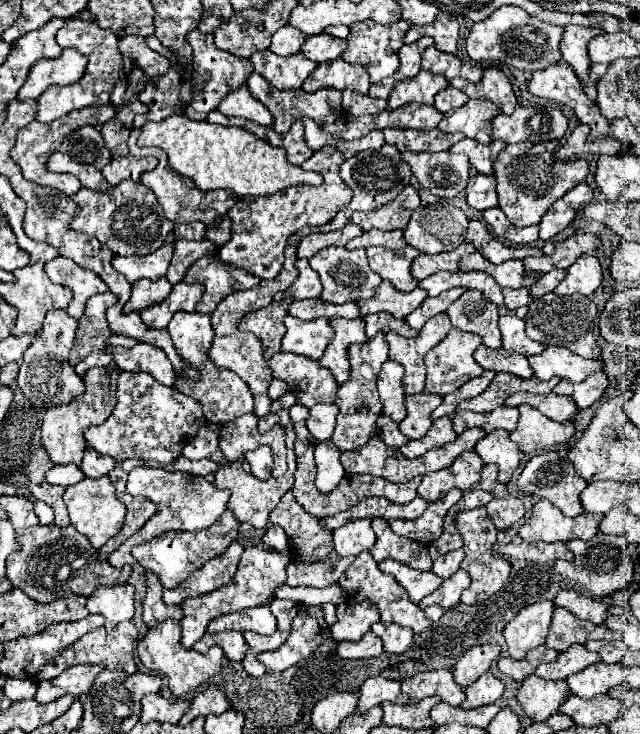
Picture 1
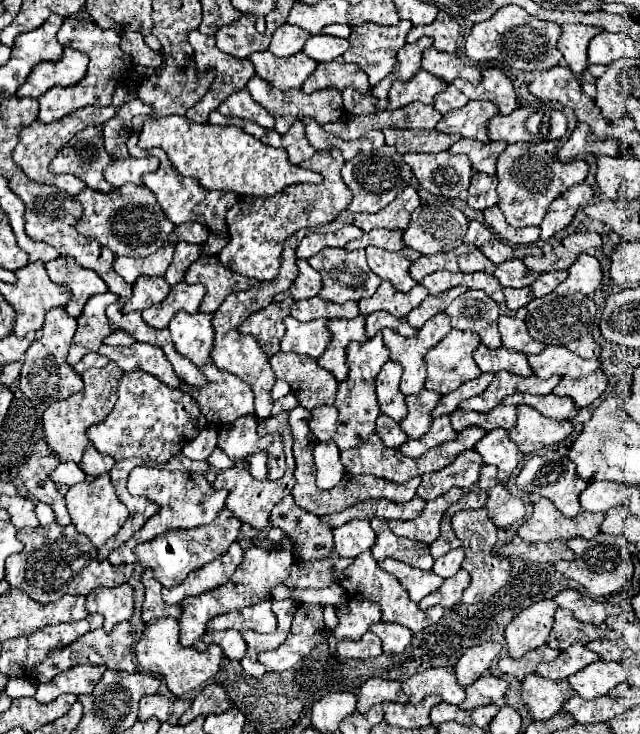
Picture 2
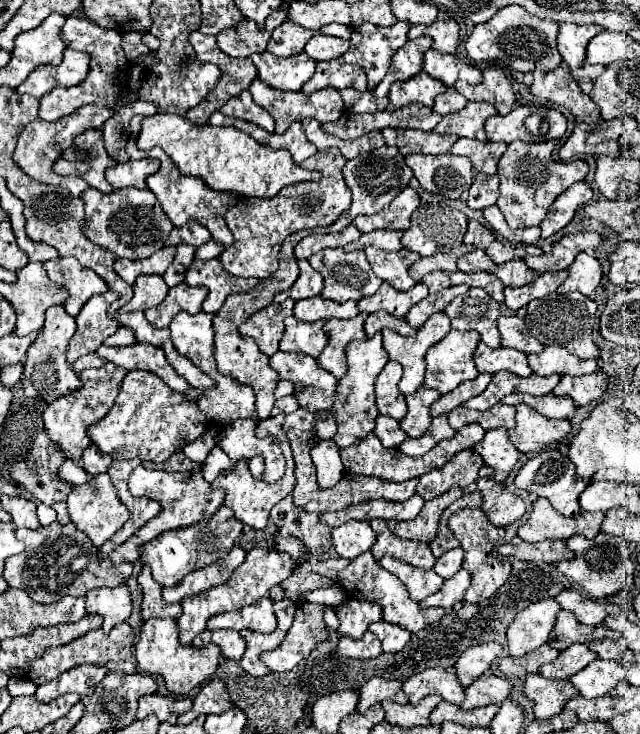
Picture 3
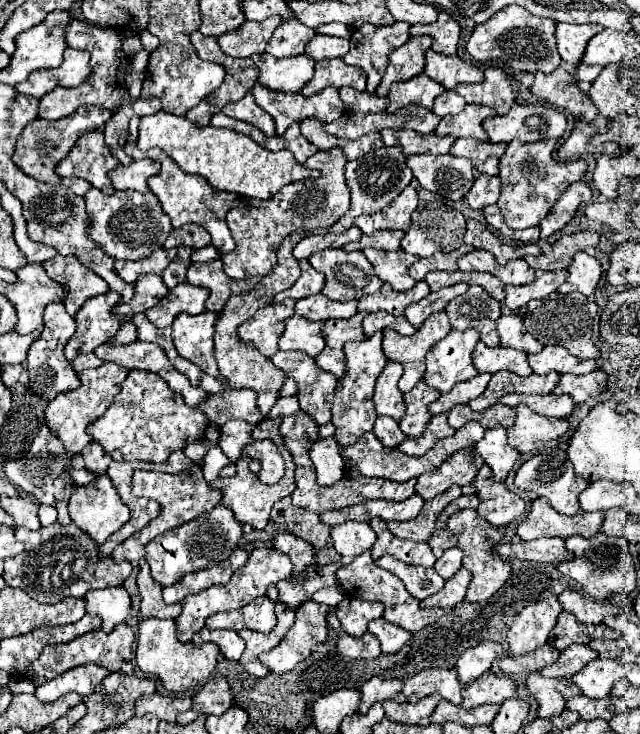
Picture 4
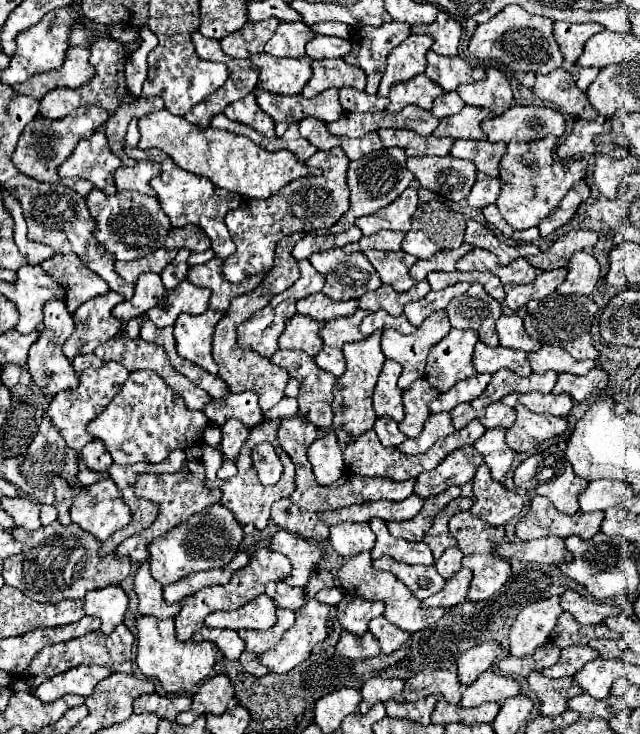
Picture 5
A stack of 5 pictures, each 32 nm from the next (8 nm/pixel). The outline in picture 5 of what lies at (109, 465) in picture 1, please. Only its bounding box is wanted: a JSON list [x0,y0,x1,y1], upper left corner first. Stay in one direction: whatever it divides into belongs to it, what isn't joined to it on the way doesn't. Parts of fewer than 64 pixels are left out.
[80,440,112,472]

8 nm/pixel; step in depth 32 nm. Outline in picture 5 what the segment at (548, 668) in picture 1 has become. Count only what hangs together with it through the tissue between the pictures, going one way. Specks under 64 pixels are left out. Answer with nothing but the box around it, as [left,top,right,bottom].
[542,646,600,678]

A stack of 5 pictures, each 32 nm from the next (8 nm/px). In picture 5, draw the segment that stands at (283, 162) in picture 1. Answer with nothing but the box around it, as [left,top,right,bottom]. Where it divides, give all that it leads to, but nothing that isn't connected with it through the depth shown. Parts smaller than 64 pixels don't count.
[138,109,320,198]

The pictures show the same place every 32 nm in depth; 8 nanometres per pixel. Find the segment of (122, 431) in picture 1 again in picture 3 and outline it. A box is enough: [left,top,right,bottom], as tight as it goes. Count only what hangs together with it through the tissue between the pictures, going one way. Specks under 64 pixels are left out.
[88,370,208,462]

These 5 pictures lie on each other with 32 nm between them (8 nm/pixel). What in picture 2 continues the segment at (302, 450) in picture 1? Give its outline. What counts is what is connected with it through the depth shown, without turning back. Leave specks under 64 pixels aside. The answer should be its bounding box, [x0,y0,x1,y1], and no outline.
[288,406,420,516]

